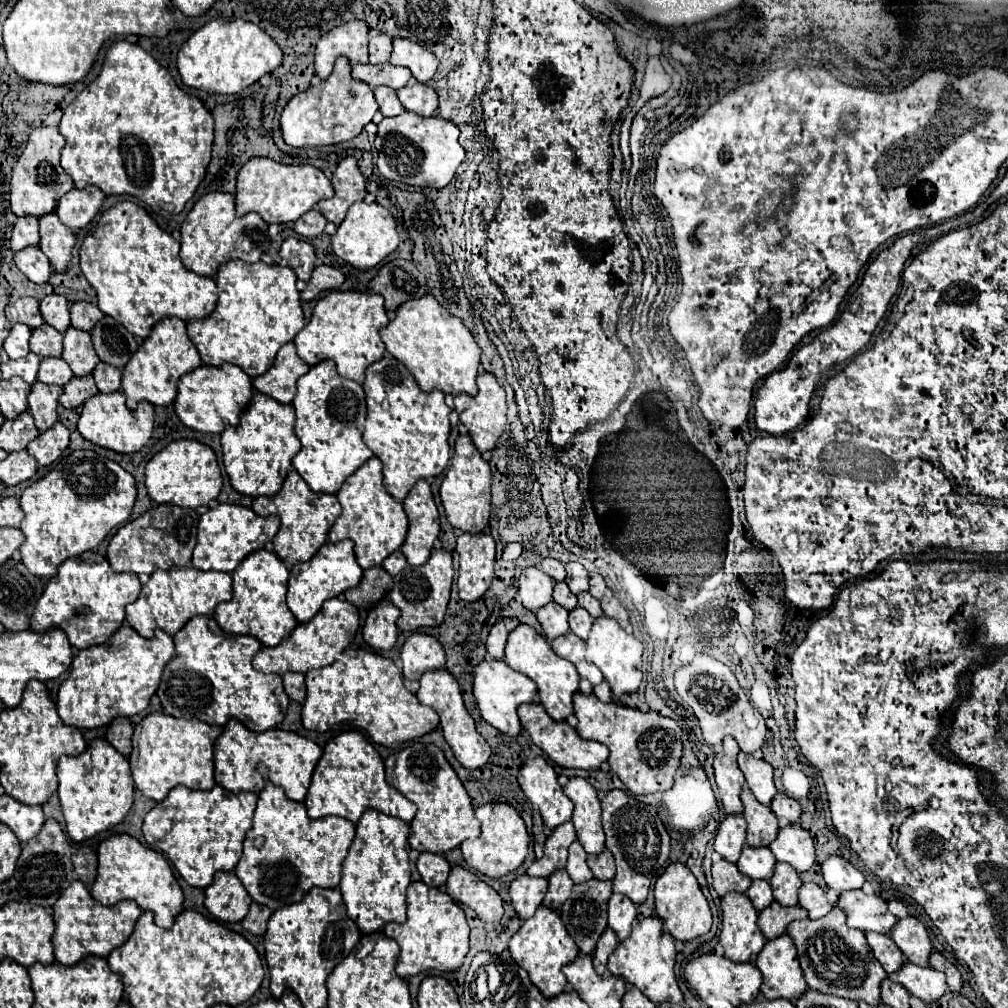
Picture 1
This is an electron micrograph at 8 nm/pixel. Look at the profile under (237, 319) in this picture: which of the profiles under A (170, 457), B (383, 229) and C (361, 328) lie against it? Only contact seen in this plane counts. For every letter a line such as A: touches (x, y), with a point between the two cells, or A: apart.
A: apart
B: apart
C: touches (299, 331)

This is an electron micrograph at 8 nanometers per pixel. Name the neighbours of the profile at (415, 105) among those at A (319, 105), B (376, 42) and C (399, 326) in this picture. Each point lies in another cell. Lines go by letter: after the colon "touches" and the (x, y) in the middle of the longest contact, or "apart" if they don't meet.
A: apart
B: apart
C: apart

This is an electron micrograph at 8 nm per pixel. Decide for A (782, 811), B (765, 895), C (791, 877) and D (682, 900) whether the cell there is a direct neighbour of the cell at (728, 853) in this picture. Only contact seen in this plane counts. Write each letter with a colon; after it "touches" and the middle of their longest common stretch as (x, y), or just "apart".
A: apart
B: apart
C: apart
D: apart

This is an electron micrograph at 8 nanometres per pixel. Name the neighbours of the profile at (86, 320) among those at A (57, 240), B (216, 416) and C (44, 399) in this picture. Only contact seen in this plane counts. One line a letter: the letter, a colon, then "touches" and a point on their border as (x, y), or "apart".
A: apart
B: apart
C: apart

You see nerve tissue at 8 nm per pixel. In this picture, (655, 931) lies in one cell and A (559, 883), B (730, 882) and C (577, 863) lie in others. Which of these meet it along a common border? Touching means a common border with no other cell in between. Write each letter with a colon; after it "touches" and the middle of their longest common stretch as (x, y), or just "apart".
A: apart
B: apart
C: apart

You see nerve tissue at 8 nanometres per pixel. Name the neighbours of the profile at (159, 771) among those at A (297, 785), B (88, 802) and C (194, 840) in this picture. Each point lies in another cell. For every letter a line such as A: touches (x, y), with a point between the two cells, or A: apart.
A: touches (213, 757)
B: touches (131, 773)
C: touches (188, 787)

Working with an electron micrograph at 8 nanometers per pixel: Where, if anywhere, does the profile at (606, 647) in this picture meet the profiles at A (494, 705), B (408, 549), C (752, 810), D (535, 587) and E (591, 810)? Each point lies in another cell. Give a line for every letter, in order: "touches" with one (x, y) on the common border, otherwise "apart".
A: apart
B: apart
C: apart
D: apart
E: apart

